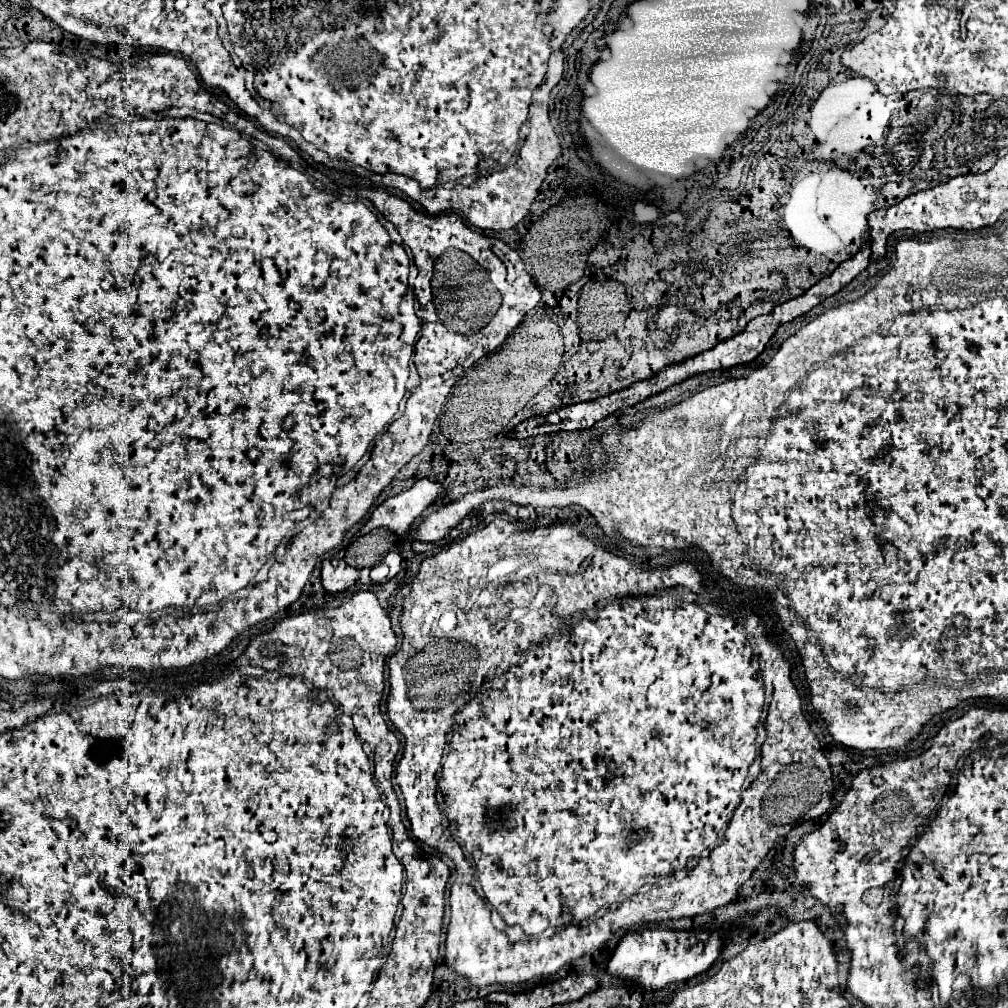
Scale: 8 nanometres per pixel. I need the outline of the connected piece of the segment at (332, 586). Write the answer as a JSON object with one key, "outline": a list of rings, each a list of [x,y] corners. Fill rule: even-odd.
{"outline":[[[328,560],[324,562],[322,566],[322,574],[320,574],[320,580],[322,580],[322,586],[326,592],[330,594],[338,594],[338,592],[344,592],[350,586],[354,586],[358,580],[360,580],[360,572],[350,568],[348,564],[342,564],[338,560]]]}

